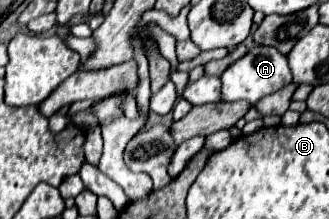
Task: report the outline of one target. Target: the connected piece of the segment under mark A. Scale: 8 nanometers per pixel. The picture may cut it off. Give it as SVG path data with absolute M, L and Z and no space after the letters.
M254 46L244 58L234 62L226 72L222 74L222 98L224 102L236 102L236 100L246 100L250 104L256 104L260 98L284 88L286 84L292 82L292 74L288 70L288 58L280 54L276 48L268 46Z

